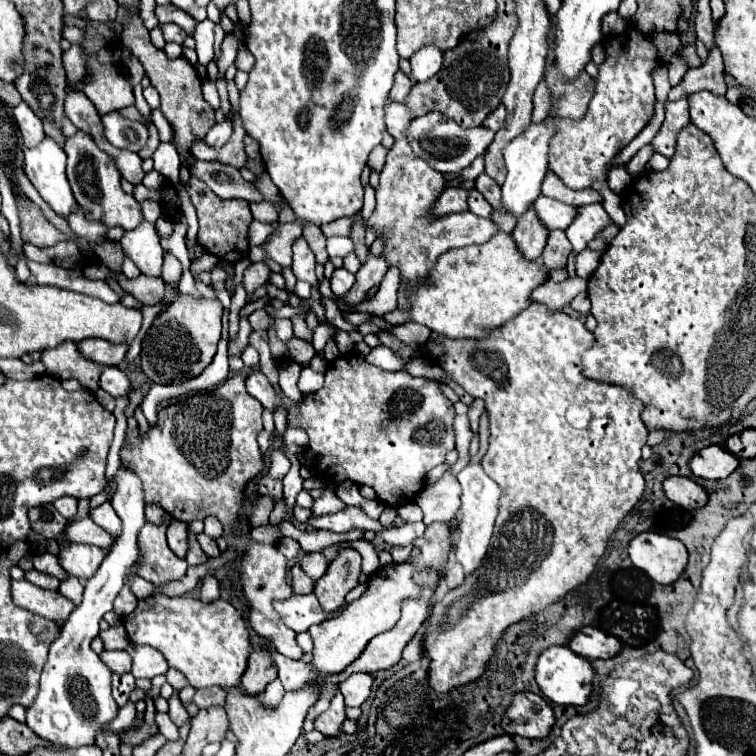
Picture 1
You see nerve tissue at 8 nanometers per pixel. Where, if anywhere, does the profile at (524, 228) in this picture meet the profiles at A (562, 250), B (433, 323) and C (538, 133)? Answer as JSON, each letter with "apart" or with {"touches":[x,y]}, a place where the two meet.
{"A":{"touches":[545,245]},"B":{"touches":[520,251]},"C":{"touches":[520,215]}}

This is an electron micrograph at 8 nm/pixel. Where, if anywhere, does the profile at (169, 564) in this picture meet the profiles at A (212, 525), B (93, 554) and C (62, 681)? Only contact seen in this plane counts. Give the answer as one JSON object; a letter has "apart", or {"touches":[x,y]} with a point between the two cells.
{"A":"apart","B":"apart","C":{"touches":[137,536]}}

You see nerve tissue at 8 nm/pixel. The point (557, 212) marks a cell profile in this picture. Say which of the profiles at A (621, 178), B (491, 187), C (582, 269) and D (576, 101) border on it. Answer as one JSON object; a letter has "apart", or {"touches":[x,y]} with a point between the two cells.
{"A":"apart","B":"apart","C":"apart","D":"apart"}

